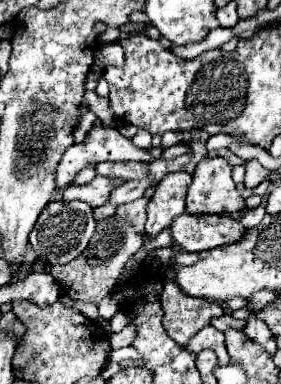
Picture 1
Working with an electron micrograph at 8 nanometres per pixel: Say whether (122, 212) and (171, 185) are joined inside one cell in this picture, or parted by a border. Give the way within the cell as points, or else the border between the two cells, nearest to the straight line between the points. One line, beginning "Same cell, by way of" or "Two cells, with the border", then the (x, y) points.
Two cells, with the border (145, 235), (144, 226), (147, 220), (147, 205), (149, 199)

